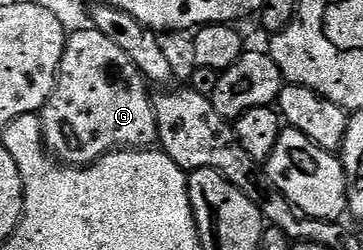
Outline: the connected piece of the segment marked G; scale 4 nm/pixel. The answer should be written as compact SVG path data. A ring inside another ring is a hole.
M92 30L70 34L65 40L55 89L39 112L46 148L66 165L88 165L111 151L152 148L157 143L157 122L154 96L149 95L149 90L149 80L133 64L131 57L108 37L103 37L103 33Z

